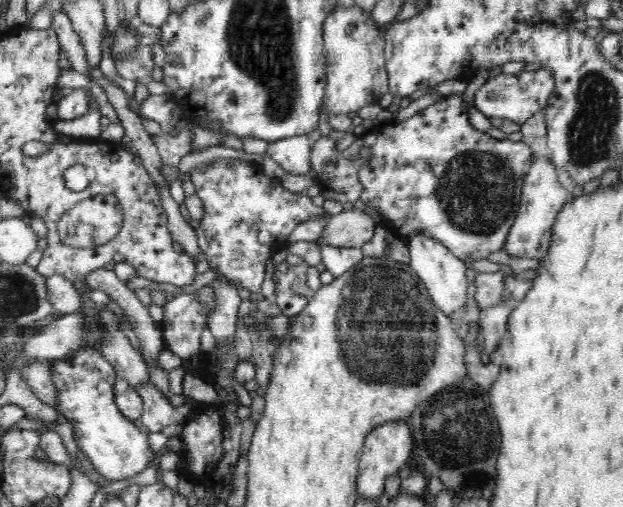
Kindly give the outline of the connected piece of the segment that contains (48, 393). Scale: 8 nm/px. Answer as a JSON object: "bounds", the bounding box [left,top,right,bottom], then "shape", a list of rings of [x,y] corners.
{"bounds":[21,361,57,409],"shape":[[[36,361],[30,362],[27,367],[22,369],[21,376],[38,399],[55,409],[57,406],[57,391],[51,378],[51,365],[51,361],[43,363]]]}

